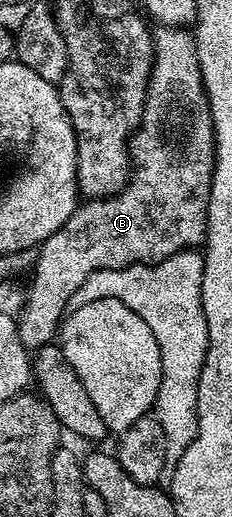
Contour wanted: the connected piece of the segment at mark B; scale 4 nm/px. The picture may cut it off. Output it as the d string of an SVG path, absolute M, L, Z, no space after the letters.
M178 27L155 28L148 96L140 125L128 141L128 158L128 183L117 195L81 202L66 225L39 244L36 265L30 275L32 284L28 287L28 296L24 299L24 308L18 314L16 324L23 347L39 349L57 338L58 328L66 315L64 299L71 300L90 273L132 267L135 263L160 263L174 253L199 248L205 242L210 185L216 164L216 138L208 95L204 92L204 82L200 76L196 40L187 30Z

